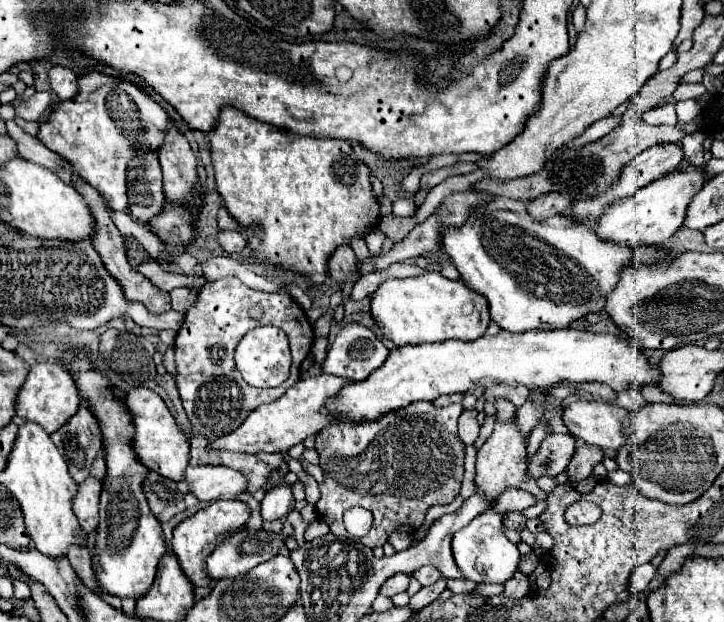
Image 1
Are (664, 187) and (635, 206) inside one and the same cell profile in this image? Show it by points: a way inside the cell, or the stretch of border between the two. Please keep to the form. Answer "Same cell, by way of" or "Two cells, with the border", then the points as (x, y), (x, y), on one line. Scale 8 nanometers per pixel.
Same cell, by way of (652, 204)

